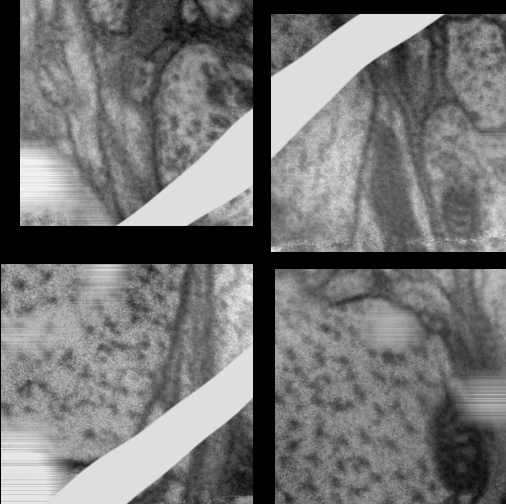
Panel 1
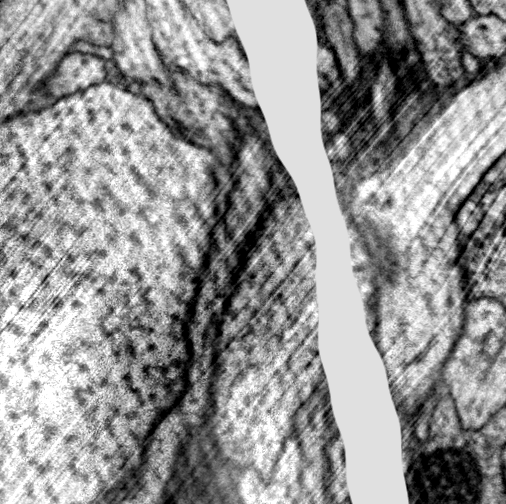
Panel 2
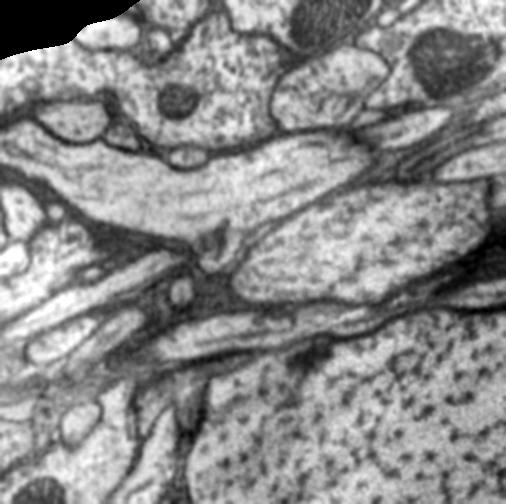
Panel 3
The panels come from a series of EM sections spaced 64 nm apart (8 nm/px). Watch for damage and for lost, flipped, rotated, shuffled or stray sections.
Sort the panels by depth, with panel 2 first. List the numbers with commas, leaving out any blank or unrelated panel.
2, 3, 1

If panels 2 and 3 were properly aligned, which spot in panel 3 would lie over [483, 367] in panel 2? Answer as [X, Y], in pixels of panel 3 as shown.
[329, 86]

